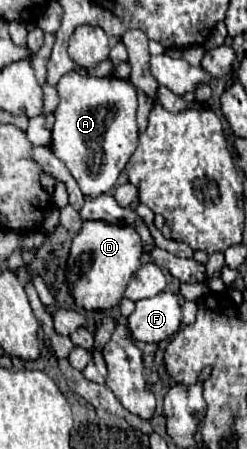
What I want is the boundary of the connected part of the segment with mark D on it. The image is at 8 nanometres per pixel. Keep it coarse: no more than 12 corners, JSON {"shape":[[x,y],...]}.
{"shape":[[90,220],[72,240],[76,306],[110,310],[142,266],[134,226]]}

